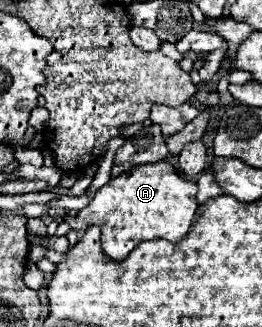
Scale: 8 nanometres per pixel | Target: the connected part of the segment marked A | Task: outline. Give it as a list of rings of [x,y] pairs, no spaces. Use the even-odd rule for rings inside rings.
[[[157,161],[153,165],[139,165],[133,171],[113,177],[103,185],[91,203],[79,211],[77,217],[69,217],[67,223],[83,231],[91,225],[101,227],[101,249],[113,261],[123,261],[139,243],[147,239],[167,239],[171,243],[181,241],[197,211],[197,183],[185,179],[169,161]]]

